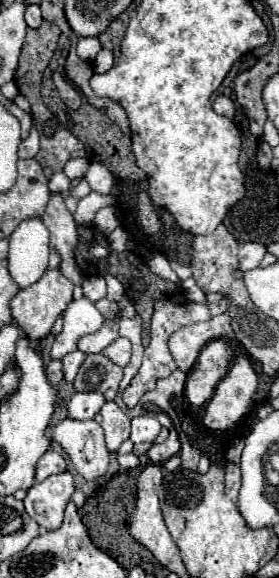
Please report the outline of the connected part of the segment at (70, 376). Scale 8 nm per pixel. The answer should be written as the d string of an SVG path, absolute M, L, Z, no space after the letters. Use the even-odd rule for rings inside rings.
M75 350L75 352L71 352L71 354L67 354L67 356L63 358L63 372L65 372L65 380L67 380L67 382L73 382L73 380L75 380L77 370L79 370L79 366L83 364L85 356L87 356L85 352Z

